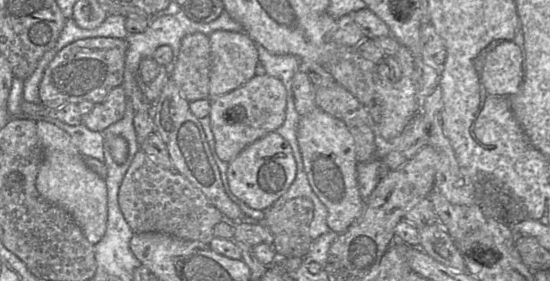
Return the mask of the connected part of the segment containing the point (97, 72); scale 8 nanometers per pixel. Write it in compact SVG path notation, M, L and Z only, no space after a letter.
M94 37L76 40L63 47L46 67L40 85L42 104L57 110L67 104L91 101L94 104L105 100L110 91L121 86L128 43L125 39Z

